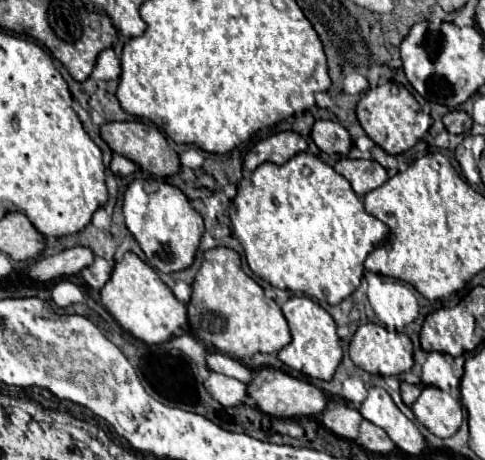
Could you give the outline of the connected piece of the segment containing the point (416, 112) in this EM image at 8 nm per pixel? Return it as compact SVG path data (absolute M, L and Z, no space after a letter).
M385 81L375 89L369 89L357 105L357 119L365 133L389 155L399 155L411 149L431 127L430 115L423 111L417 99L401 83L395 81Z

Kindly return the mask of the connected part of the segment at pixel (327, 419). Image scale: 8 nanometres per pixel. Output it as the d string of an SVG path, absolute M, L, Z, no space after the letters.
M341 403L341 405L331 405L329 409L325 409L321 415L321 421L335 435L343 439L355 439L363 417L357 409L347 407L347 403Z

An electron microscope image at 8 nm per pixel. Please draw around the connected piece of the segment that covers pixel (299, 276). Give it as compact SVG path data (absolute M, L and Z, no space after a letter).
M297 153L283 165L259 165L239 181L229 215L257 277L329 305L341 303L359 287L365 257L389 235L385 223L365 211L349 181L311 153Z

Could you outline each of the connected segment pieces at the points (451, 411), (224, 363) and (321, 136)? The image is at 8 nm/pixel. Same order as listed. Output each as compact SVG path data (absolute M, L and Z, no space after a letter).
M425 387L411 409L417 421L437 437L455 435L463 421L461 403L437 387Z
M211 353L207 357L207 365L209 365L209 369L215 369L215 373L235 377L245 385L249 385L253 381L253 371L247 365L243 365L241 361L233 359L233 357L227 357L223 353Z
M315 121L311 139L327 155L347 155L353 145L349 133L335 121Z

